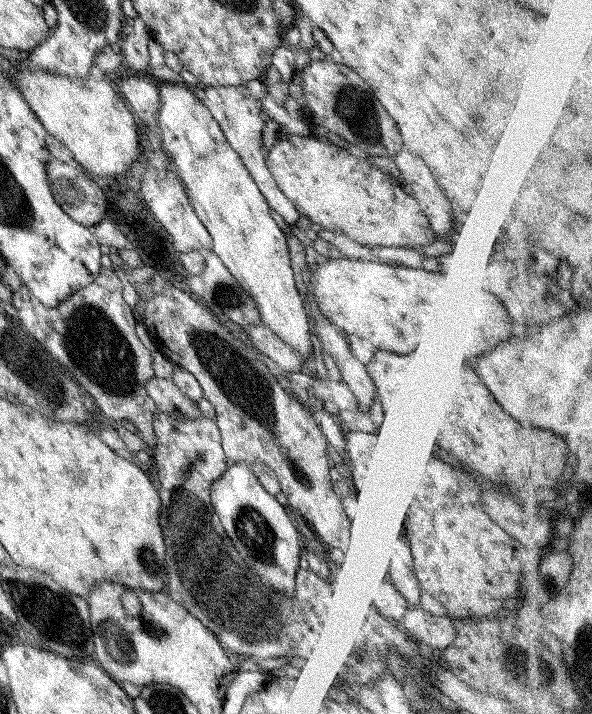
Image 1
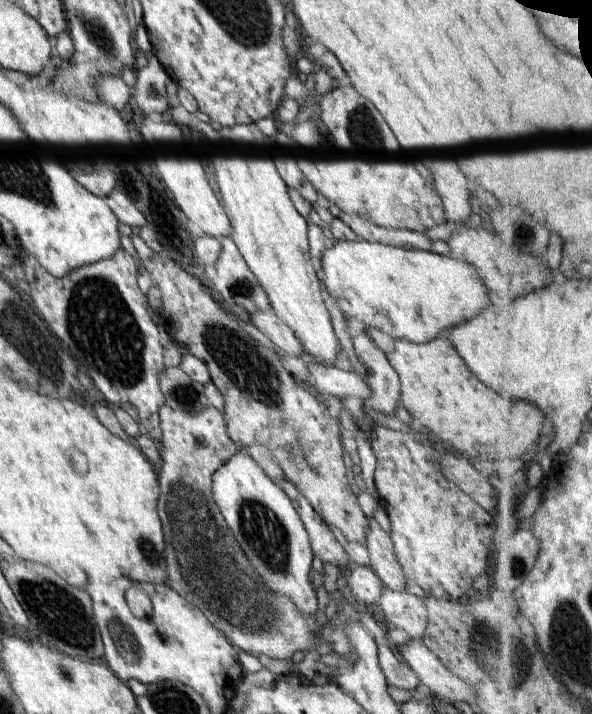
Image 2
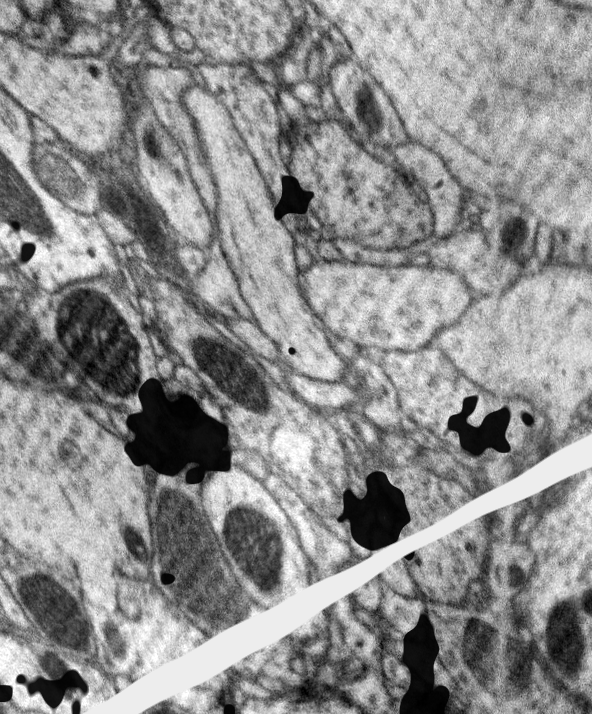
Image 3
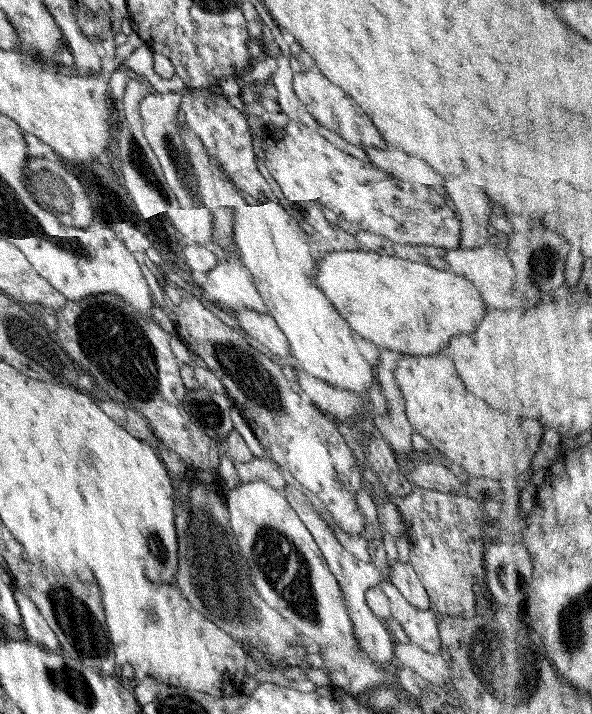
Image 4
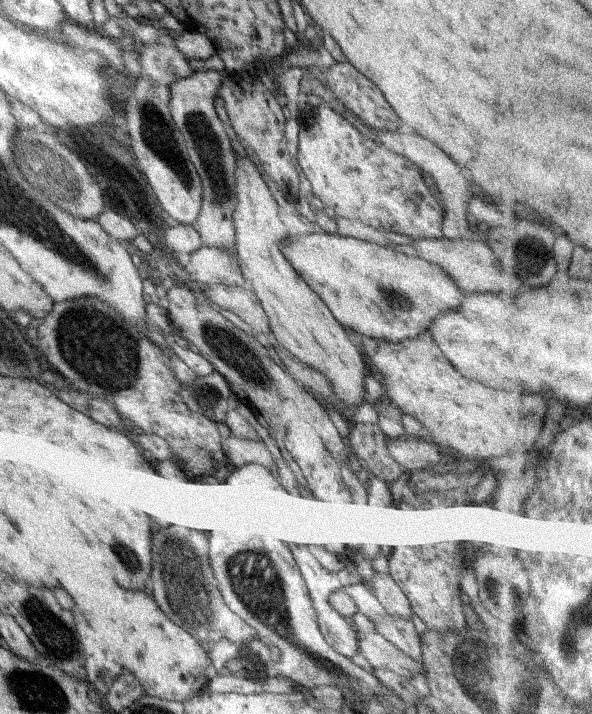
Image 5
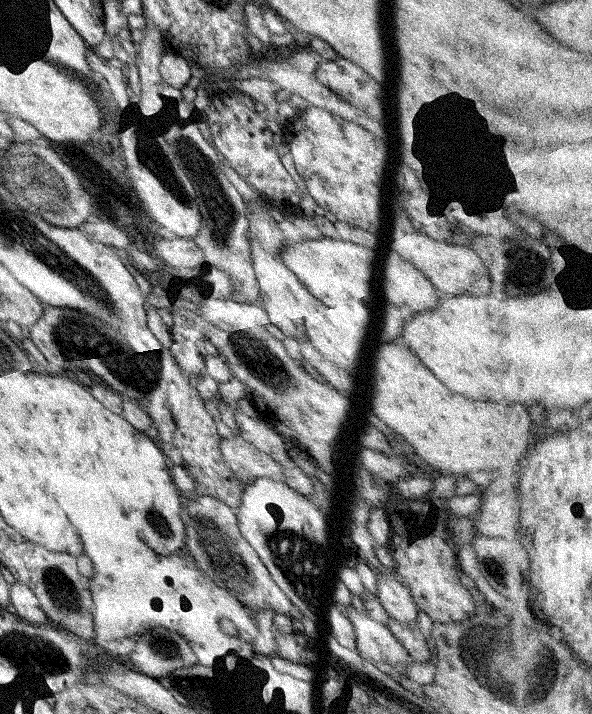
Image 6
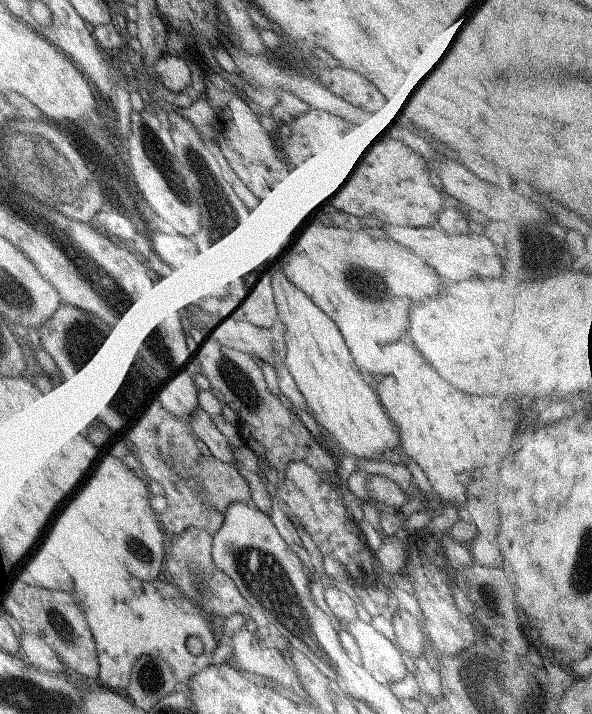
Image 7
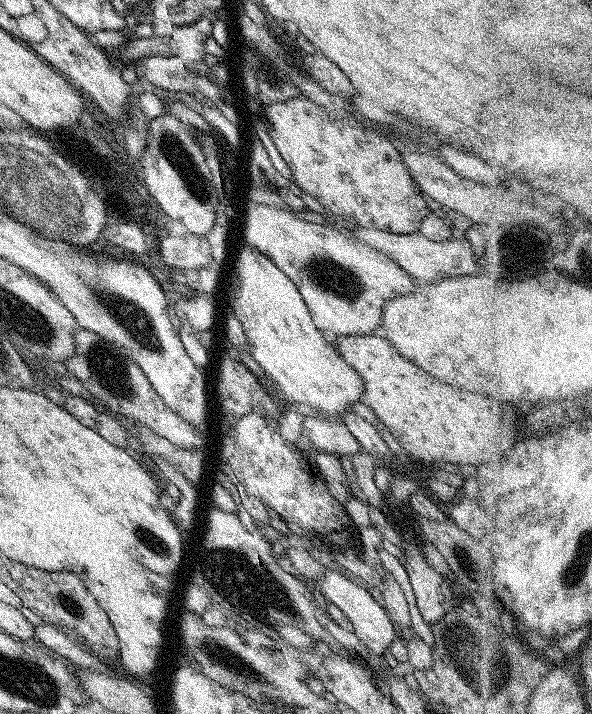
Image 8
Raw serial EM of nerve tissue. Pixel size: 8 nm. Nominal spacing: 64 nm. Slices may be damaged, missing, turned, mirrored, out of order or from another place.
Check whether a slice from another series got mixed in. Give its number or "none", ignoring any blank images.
none

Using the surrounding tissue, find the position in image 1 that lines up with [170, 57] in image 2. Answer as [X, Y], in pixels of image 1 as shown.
[152, 19]

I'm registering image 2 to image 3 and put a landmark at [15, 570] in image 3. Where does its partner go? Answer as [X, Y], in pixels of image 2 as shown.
[16, 572]

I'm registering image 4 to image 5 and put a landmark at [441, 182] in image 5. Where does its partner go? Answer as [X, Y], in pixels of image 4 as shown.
[459, 192]

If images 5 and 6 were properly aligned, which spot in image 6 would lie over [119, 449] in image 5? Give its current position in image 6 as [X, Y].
[151, 456]

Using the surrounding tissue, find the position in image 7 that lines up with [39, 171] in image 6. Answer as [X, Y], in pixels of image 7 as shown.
[54, 157]

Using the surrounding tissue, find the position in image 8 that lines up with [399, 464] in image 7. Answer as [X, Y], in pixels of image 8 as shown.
[357, 413]

